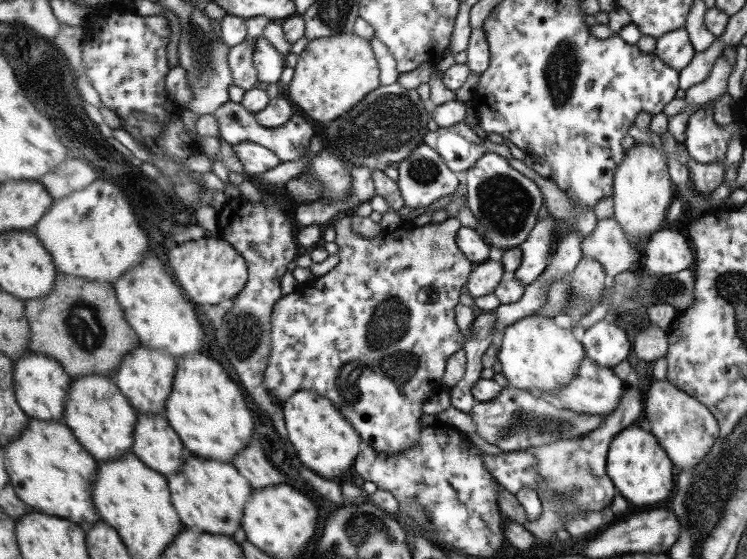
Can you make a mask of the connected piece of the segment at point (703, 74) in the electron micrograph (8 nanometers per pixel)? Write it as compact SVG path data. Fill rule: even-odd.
M716 37L704 51L694 53L689 64L678 70L678 88L685 91L689 86L705 80L709 76L711 68L713 68L713 62L715 62L717 56L720 56L722 51L723 44Z

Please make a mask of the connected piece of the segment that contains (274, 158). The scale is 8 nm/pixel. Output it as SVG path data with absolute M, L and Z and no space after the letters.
M247 142L235 145L237 156L247 174L261 174L283 164L275 152L260 144Z

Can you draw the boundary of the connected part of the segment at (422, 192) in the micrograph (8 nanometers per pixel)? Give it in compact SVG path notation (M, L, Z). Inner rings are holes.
M419 145L409 158L398 163L396 167L399 173L398 183L401 194L404 196L407 207L425 208L425 206L431 206L433 202L455 194L459 188L457 174L449 168L444 157L431 146Z

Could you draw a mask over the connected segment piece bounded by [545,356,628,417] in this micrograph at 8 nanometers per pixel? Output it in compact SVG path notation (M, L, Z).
M585 356L586 360L582 363L580 374L564 387L559 393L547 393L545 397L549 402L553 402L565 409L575 410L581 414L595 414L595 416L607 416L613 413L617 408L617 404L621 402L622 395L628 386L628 380L623 381L613 374L612 370L597 365L589 356Z

